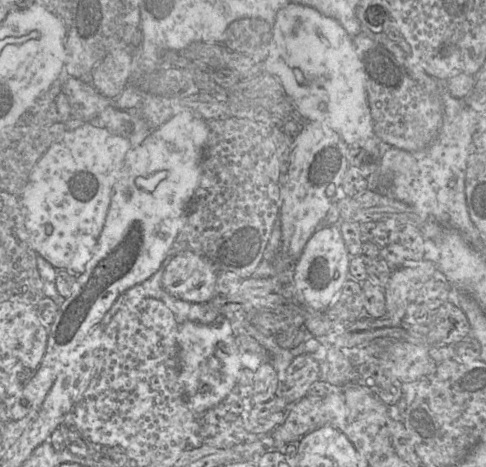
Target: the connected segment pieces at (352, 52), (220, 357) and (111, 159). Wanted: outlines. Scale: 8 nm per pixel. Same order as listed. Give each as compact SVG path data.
M288 2L276 14L268 56L264 62L264 71L280 81L286 96L308 121L319 122L330 128L349 146L377 138L367 101L364 67L358 58L352 38L334 18L313 7Z
M224 317L211 325L183 322L179 326L177 343L180 383L185 401L191 411L201 418L206 411L224 401L239 379L242 364L237 339L229 320Z
M83 123L79 126L71 127L65 131L64 134L62 134L51 144L51 146L40 157L40 159L33 167L21 194L21 207L24 216L24 224L29 234L30 244L34 251L37 253L37 255L42 256L55 269L63 269L69 273L76 274L80 274L85 270L86 264L93 254L105 222L111 201L112 188L118 178L125 156L131 148L132 146L128 138L115 134L104 126L98 125L96 123Z

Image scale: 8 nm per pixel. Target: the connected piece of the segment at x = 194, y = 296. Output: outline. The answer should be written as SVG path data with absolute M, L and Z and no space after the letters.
M183 251L172 257L162 276L165 291L182 300L207 303L216 296L218 270L204 256Z

